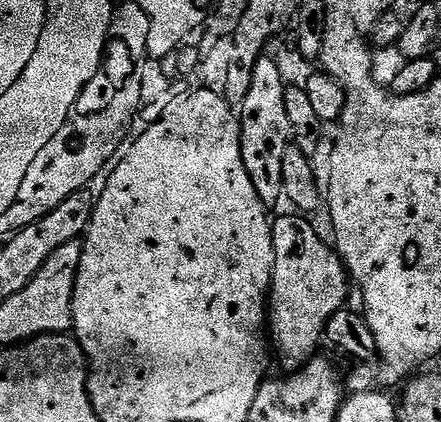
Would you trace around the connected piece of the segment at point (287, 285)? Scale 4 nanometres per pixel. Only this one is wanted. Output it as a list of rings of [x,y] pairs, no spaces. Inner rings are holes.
[[[283,216],[272,223],[271,237],[275,265],[269,293],[269,336],[283,359],[284,373],[294,374],[313,359],[311,336],[320,335],[331,316],[344,311],[349,273],[339,253],[315,233],[312,223],[298,224]]]

